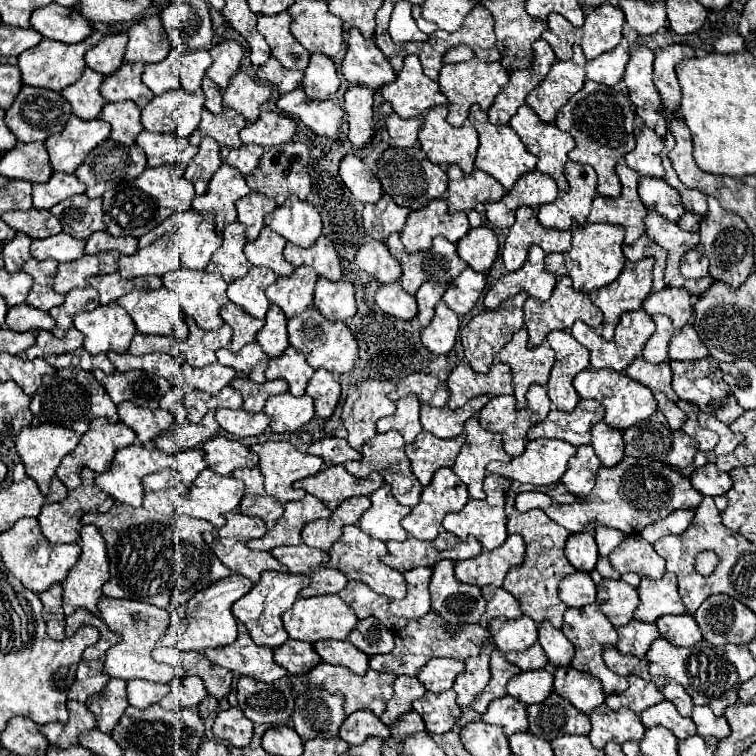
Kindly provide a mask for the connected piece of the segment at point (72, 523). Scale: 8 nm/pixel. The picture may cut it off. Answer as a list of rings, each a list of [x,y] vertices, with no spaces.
[[[81,469],[81,485],[73,491],[67,493],[67,499],[61,503],[49,503],[41,509],[41,515],[37,517],[43,535],[51,541],[51,543],[73,543],[79,539],[79,529],[81,529],[81,517],[85,513],[105,513],[113,507],[113,499],[103,493],[97,485],[95,485],[95,471],[91,469]]]

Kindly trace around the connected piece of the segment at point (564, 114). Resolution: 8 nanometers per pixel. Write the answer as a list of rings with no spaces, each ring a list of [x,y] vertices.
[[[585,81],[583,89],[577,91],[557,113],[555,125],[561,131],[567,131],[575,139],[575,149],[569,151],[569,159],[577,163],[591,165],[597,173],[597,193],[603,197],[617,197],[621,193],[621,183],[615,173],[617,161],[629,153],[635,145],[635,113],[631,101],[625,93],[615,91],[613,87]]]

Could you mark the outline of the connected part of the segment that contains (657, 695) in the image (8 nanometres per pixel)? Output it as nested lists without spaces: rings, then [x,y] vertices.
[[[627,675],[627,681],[629,681],[629,687],[623,693],[611,693],[609,697],[605,697],[605,703],[611,709],[629,707],[639,715],[645,707],[663,701],[663,693],[661,689],[655,687],[653,681],[643,681],[637,675]]]

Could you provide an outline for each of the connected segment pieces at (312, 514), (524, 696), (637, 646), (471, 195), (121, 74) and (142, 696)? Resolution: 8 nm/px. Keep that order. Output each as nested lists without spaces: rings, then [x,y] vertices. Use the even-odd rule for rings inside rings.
[[[305,495],[301,501],[285,503],[283,515],[277,519],[275,525],[269,527],[265,533],[267,537],[249,541],[249,549],[255,551],[271,551],[279,545],[301,545],[301,529],[305,523],[329,517],[331,511],[313,495]]]
[[[531,669],[521,671],[507,685],[507,693],[525,705],[541,703],[553,691],[553,673],[547,669]]]
[[[629,621],[629,625],[617,627],[617,649],[621,653],[633,653],[637,657],[643,657],[649,651],[649,645],[659,637],[655,623],[643,623],[643,621]]]
[[[449,165],[447,177],[447,205],[451,211],[469,211],[475,209],[477,203],[499,201],[505,195],[503,185],[479,169],[471,175],[463,175],[459,165]]]
[[[123,61],[121,67],[117,69],[117,73],[111,73],[103,79],[101,95],[107,101],[131,99],[139,107],[145,107],[153,99],[153,93],[141,81],[141,73],[143,73],[143,65],[139,61],[137,63]]]
[[[145,679],[127,681],[127,699],[129,705],[137,709],[147,709],[153,703],[159,703],[171,691],[171,683],[153,683]]]

